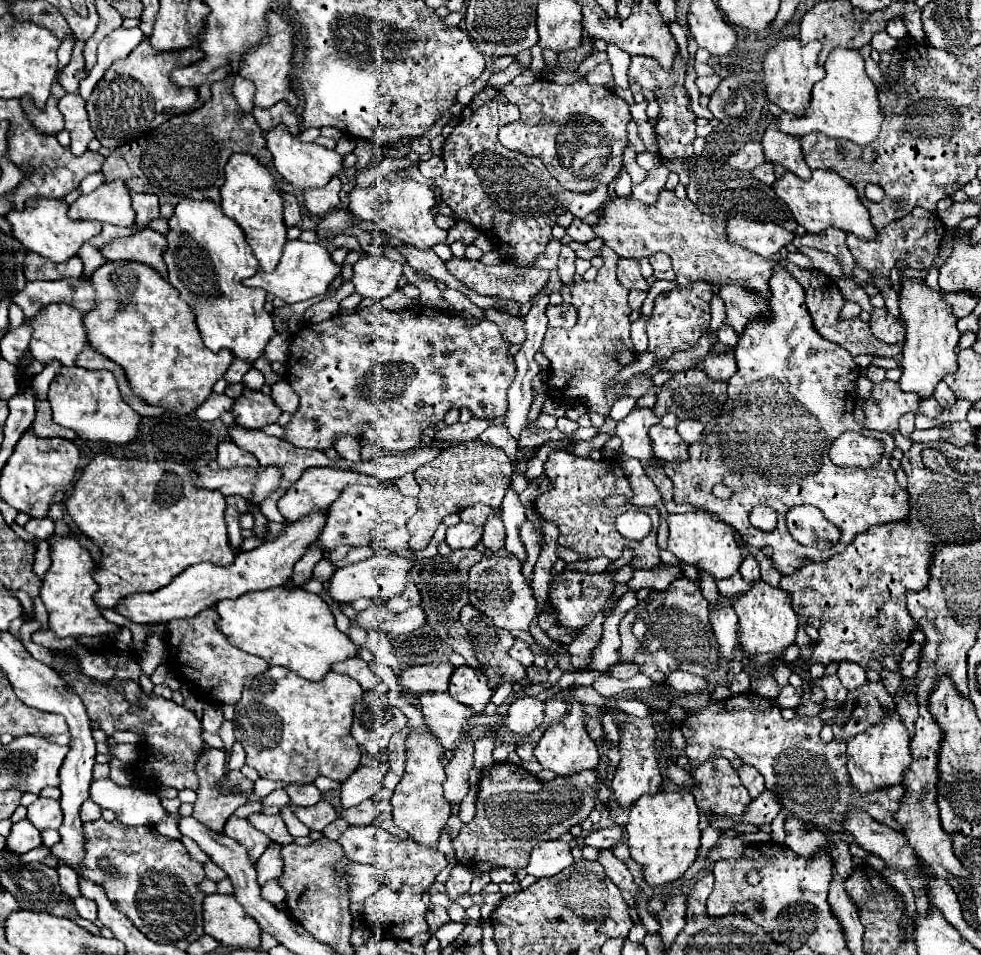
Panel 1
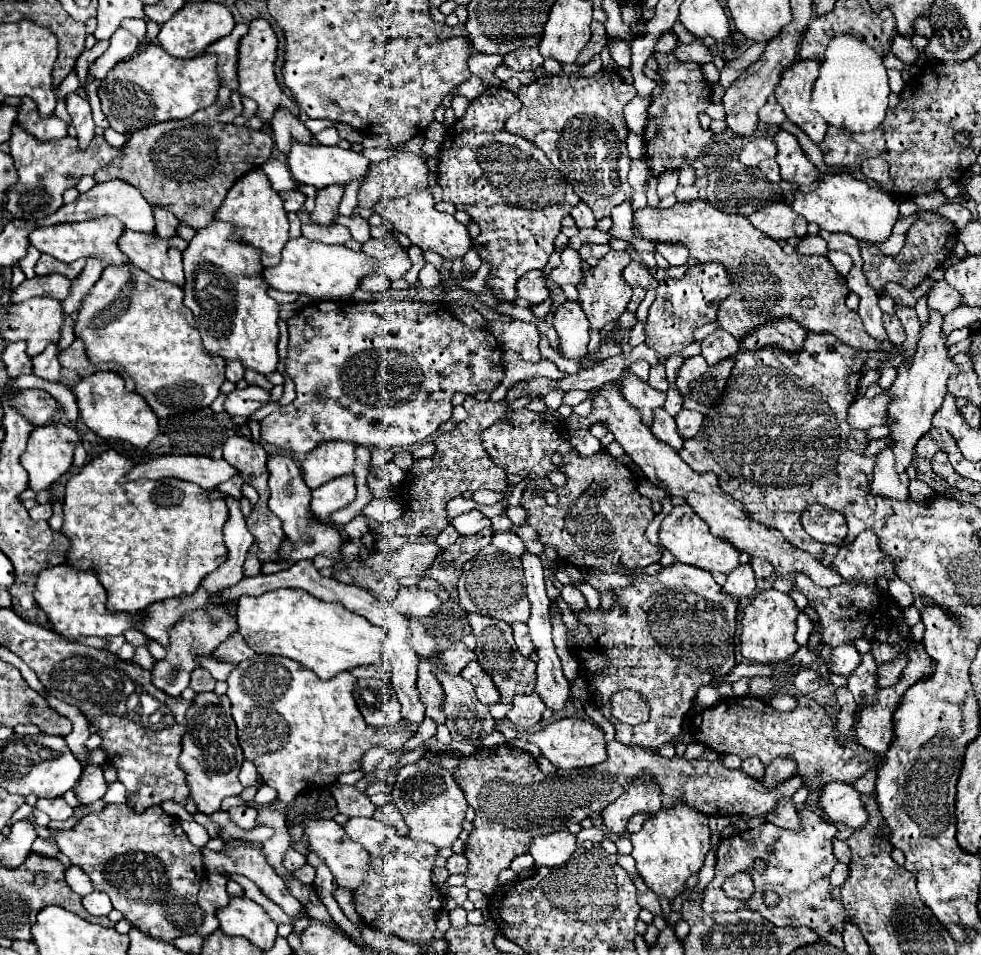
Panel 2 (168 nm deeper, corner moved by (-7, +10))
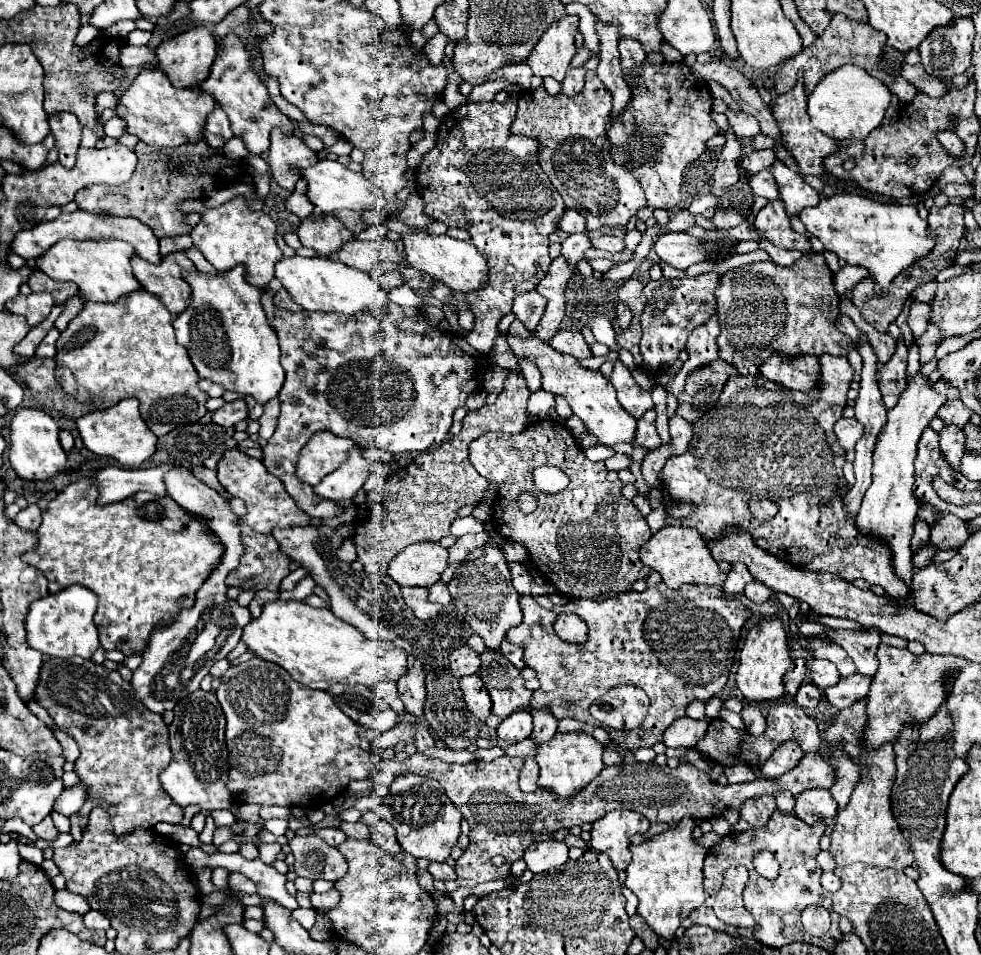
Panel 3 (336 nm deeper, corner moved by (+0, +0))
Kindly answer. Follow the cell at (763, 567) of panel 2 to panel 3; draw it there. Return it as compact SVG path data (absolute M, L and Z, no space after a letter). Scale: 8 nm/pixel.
M757 580L747 584L747 588L745 588L745 596L751 602L767 602L771 598L771 594L773 594L771 588L767 588L763 582L757 582Z

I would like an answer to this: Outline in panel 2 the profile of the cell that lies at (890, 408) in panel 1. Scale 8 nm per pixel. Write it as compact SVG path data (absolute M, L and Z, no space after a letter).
M882 392L874 396L872 400L866 400L866 396L858 398L850 410L848 410L848 422L852 428L868 430L872 426L888 424L888 404L892 400L890 392Z

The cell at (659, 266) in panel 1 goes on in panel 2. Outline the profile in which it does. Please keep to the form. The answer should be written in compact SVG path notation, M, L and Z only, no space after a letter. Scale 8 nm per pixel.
M656 244L656 248L670 266L684 266L688 260L688 250L682 244Z

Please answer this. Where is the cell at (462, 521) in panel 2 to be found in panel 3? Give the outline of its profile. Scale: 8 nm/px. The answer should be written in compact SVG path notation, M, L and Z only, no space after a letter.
M467 516L467 518L455 518L455 522L451 524L451 534L455 538L463 536L463 534L471 534L471 532L481 532L483 524L475 518L475 516Z

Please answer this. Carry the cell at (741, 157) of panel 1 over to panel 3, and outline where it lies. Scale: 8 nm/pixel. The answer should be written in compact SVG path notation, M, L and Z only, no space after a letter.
M767 148L767 150L753 150L749 152L743 162L741 162L741 168L749 174L755 174L755 172L761 172L765 168L771 168L773 164L777 162L777 150L775 148Z

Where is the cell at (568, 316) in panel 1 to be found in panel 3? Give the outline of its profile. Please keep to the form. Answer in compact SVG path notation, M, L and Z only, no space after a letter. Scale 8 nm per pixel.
M557 330L557 334L551 338L551 346L561 354L571 354L575 358L589 358L591 350L577 330Z

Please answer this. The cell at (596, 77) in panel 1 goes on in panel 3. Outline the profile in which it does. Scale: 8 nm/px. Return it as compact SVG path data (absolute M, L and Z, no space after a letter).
M569 68L565 80L561 82L561 92L565 96L579 94L583 90L583 84L585 84L585 72L587 72L585 68Z

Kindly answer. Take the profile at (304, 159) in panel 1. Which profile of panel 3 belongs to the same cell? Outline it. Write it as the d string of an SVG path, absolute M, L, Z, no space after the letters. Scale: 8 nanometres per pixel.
M321 160L311 168L305 168L301 176L307 180L309 190L307 196L315 204L317 214L337 214L337 210L353 210L353 212L365 212L365 210L381 210L385 206L383 192L369 180L365 180L363 174L355 174L347 170L341 162Z

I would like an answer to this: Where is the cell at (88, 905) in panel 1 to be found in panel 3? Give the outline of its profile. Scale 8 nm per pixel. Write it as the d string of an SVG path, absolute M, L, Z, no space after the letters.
M89 910L85 916L83 916L83 920L85 920L85 926L87 928L93 928L93 930L107 930L109 928L109 920L107 918L103 918L99 912L95 912L95 910Z

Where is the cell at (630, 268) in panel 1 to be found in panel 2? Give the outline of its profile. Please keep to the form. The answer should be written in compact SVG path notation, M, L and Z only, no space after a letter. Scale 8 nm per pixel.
M632 260L626 268L624 268L624 272L622 272L622 278L630 284L630 286L642 286L644 290L656 290L656 286L658 286L658 280L648 272L648 268L642 264L642 262L638 262L638 260Z

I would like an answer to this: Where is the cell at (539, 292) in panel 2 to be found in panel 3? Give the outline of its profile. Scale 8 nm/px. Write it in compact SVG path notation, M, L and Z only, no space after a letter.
M535 290L525 292L523 296L517 296L513 302L513 314L523 322L523 326L529 332L535 332L535 328L539 326L539 320L545 314L545 308L547 308L547 300L539 296Z

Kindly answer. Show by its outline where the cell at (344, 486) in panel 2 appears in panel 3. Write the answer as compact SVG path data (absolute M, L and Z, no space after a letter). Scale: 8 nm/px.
M355 446L349 450L349 456L345 462L339 464L339 468L331 474L327 474L317 486L315 492L323 498L329 498L337 504L343 500L349 500L355 496L355 492L365 484L371 462L363 456L363 448Z

